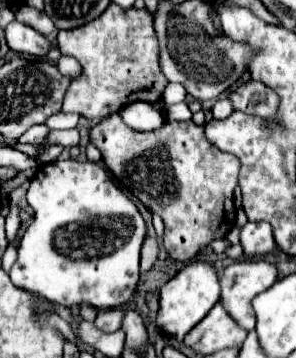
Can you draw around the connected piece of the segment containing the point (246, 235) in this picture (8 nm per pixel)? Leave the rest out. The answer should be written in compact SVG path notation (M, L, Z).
M249 221L245 227L241 227L241 245L245 249L245 257L267 255L277 249L273 229L265 221L259 223Z

